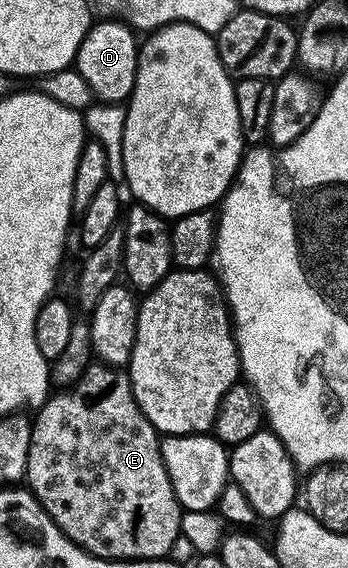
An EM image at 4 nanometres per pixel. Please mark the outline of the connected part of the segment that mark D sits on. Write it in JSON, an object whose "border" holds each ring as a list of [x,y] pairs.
{"border":[[[126,22],[99,23],[92,26],[85,37],[74,66],[85,77],[85,85],[95,95],[100,104],[117,103],[127,105],[137,85],[140,40],[135,40],[136,32]]]}

